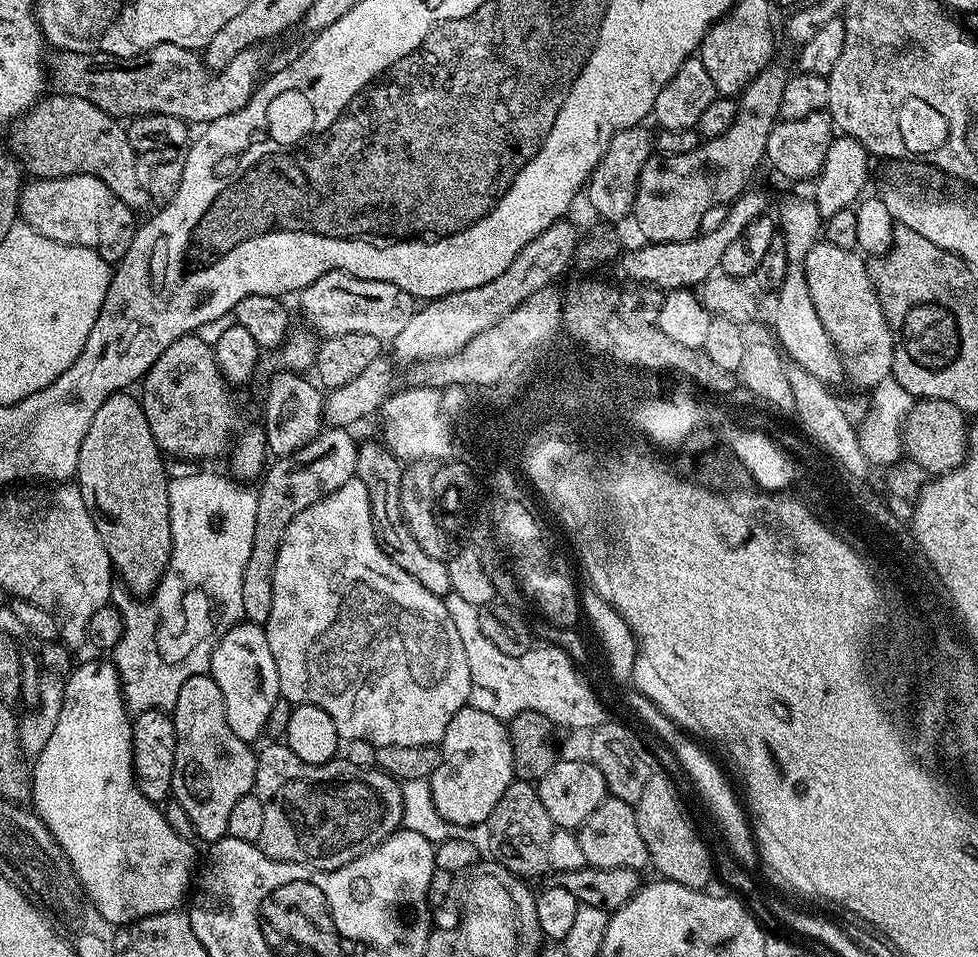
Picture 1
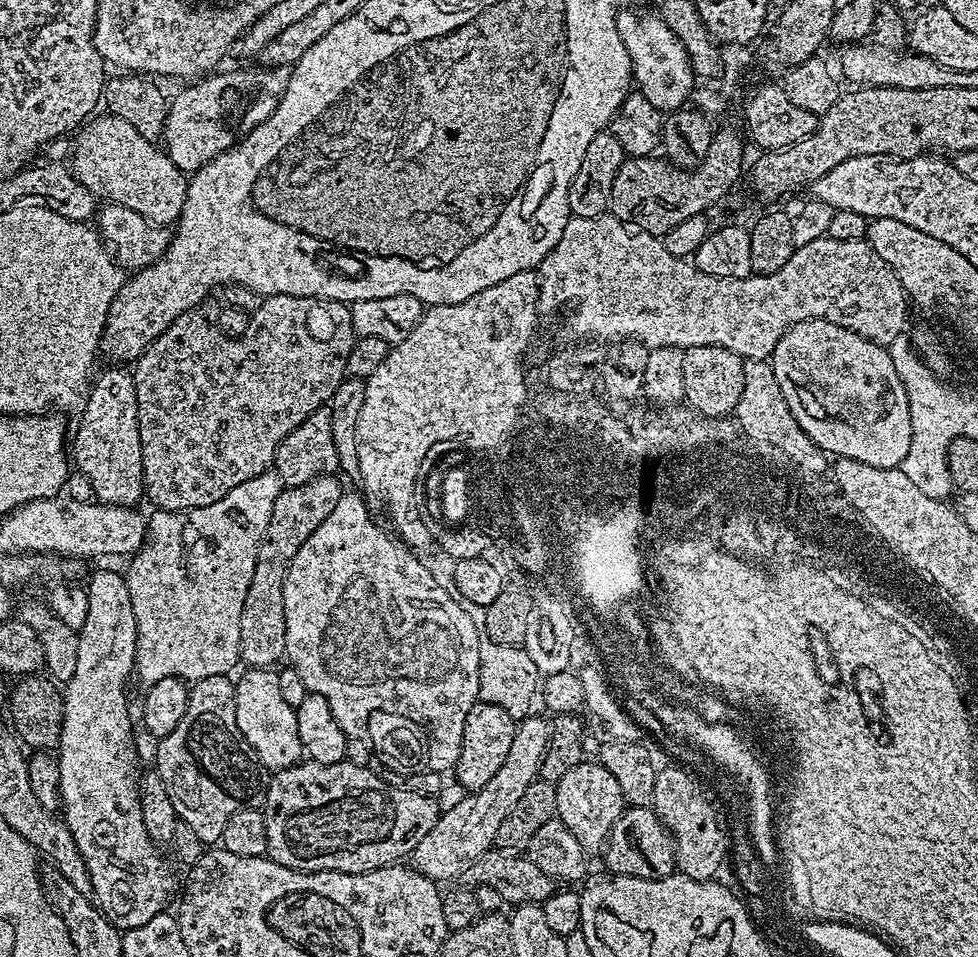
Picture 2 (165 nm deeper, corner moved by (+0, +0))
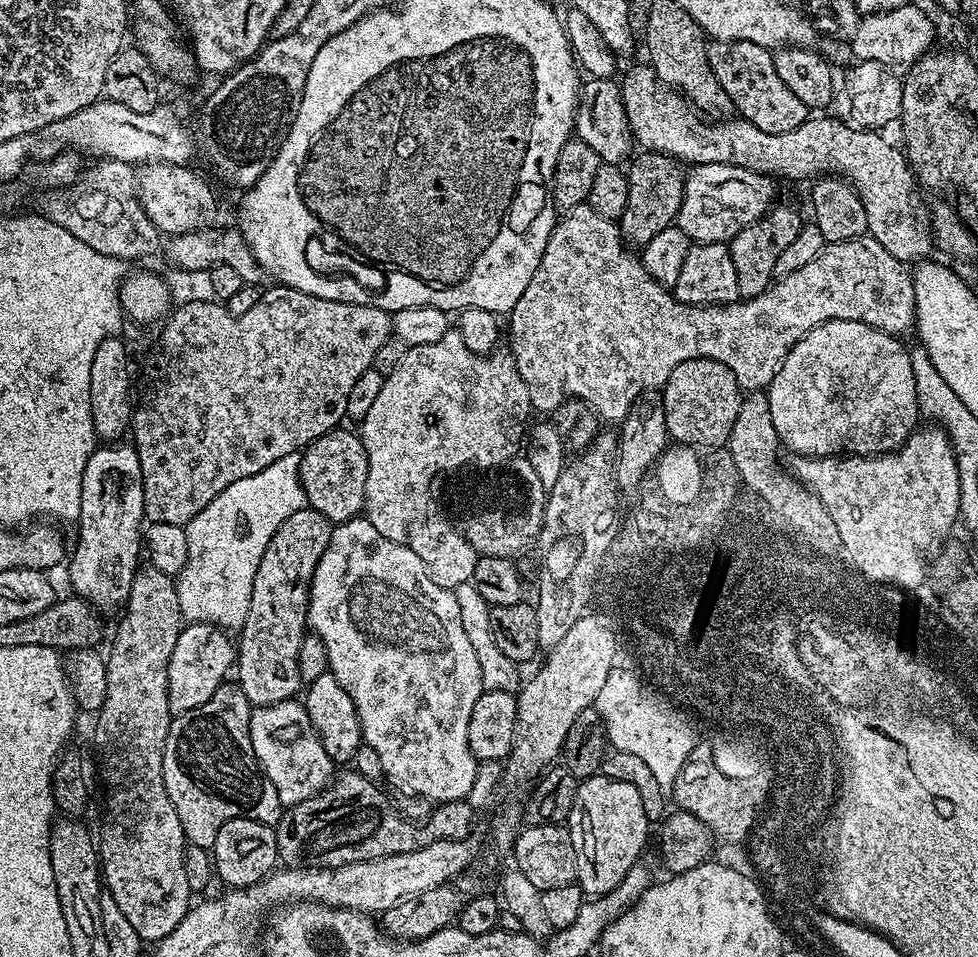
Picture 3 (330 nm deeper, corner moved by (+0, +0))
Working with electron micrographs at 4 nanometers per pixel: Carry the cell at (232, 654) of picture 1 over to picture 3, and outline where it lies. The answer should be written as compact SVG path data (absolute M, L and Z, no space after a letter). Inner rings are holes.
M299 699L253 707L250 742L264 776L270 778L270 782L274 782L278 789L281 805L306 802L306 798L327 788L334 779L334 765L330 754L322 750L322 742L310 722L308 711Z

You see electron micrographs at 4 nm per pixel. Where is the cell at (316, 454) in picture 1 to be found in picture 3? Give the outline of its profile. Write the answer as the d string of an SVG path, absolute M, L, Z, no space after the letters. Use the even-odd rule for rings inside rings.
M305 506L278 526L270 546L266 546L266 554L262 554L262 562L258 562L250 610L246 622L238 629L234 665L235 675L236 672L240 675L238 686L254 706L291 700L301 691L298 652L308 628L308 587L330 542L333 527L332 521L318 514L318 510Z

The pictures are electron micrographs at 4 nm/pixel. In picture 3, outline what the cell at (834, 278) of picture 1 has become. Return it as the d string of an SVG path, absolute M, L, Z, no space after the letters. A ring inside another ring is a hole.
M587 203L579 204L576 208L567 209L557 219L556 226L553 228L552 233L550 234L550 238L546 242L546 250L542 254L542 258L538 262L538 270L534 270L534 278L530 278L530 286L526 286L526 290L522 293L522 298L518 298L518 302L516 305L513 306L512 311L510 313L510 319L512 319L512 348L510 347L510 355L512 361L516 363L516 369L518 370L518 374L522 374L522 382L526 382L526 386L528 387L528 393L530 394L530 402L532 403L533 409L537 413L542 412L542 414L549 414L552 412L556 407L563 405L565 402L571 401L570 398L573 396L574 401L576 402L583 402L591 406L594 411L596 411L597 416L600 417L601 421L608 422L608 420L616 420L615 422L623 422L628 416L628 411L630 410L630 406L634 403L634 401L641 399L645 394L651 393L653 390L659 389L664 383L670 378L670 370L674 370L674 366L678 366L678 362L690 362L690 358L710 358L714 362L722 362L727 368L731 370L732 373L736 376L736 381L738 382L738 386L745 392L759 392L761 390L767 389L768 385L771 384L772 379L774 378L774 374L778 374L778 370L782 366L782 362L786 358L786 354L790 354L790 350L796 345L800 339L802 339L807 332L810 330L814 330L820 324L825 324L826 322L830 322L831 320L853 320L854 322L862 322L863 324L869 324L870 326L874 326L878 330L882 330L883 332L890 332L893 334L901 334L900 332L904 332L913 327L915 318L916 318L916 307L914 306L914 286L912 285L912 272L909 271L907 268L905 261L899 260L893 254L890 254L889 250L886 250L886 247L880 245L875 238L870 236L869 234L865 234L860 237L859 240L851 240L850 242L838 242L837 244L830 244L825 243L823 250L818 254L818 258L814 258L811 260L809 264L806 266L802 266L802 270L794 270L794 274L786 274L785 276L779 277L771 286L768 287L766 291L762 294L758 294L757 296L750 296L747 298L741 298L736 301L735 304L684 304L681 300L677 300L675 295L665 285L658 283L658 281L652 279L652 275L649 274L644 269L644 261L641 259L639 255L636 256L626 247L626 241L623 236L620 235L620 229L617 227L613 221L607 220L606 218L602 218L602 214L594 214L594 210L588 207Z

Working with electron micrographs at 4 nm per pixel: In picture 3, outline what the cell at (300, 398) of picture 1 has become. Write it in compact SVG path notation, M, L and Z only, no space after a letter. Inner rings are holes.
M345 426L331 428L322 438L303 449L300 456L300 481L308 499L307 507L318 510L333 525L357 519L364 511L368 459L366 446L355 431Z

